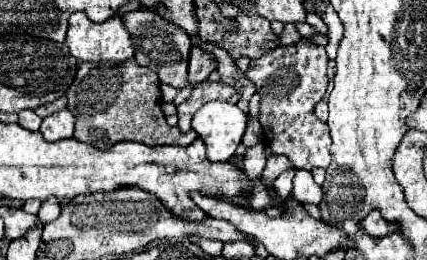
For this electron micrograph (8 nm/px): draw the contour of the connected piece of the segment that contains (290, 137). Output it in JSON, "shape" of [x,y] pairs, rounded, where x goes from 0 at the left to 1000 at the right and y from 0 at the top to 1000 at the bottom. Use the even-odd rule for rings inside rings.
{"shape":[[[707,150],[693,173],[651,181],[618,204],[609,227],[595,227],[585,242],[585,265],[576,273],[576,296],[600,327],[604,358],[614,365],[609,473],[618,488],[618,542],[642,596],[670,596],[693,650],[768,650],[768,635],[778,627],[773,496],[735,442],[740,396],[763,358],[763,258],[763,196]]]}

